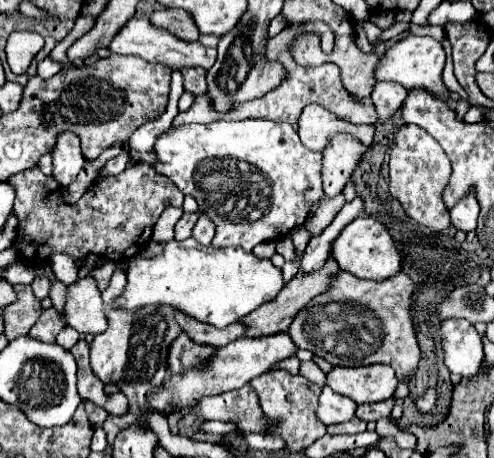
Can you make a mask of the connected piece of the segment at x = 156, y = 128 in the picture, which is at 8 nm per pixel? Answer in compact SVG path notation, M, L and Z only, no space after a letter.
M172 72L172 84L170 84L170 100L166 106L166 112L160 114L156 120L142 124L140 128L136 128L136 132L132 132L128 144L130 144L130 156L142 162L154 162L154 142L156 136L160 136L162 132L166 132L172 124L172 120L178 114L178 98L182 96L182 74L180 72Z

